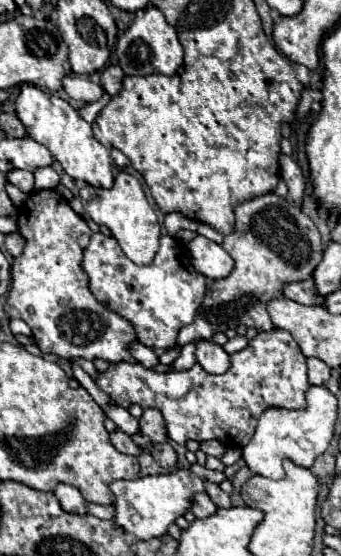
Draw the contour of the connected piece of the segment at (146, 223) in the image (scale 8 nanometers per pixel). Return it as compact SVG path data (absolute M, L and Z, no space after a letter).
M120 172L118 178L114 180L114 186L110 190L100 190L94 186L84 186L80 190L80 198L84 204L86 214L100 226L108 226L112 236L118 240L122 252L140 266L146 266L154 260L158 252L158 242L160 242L160 224L156 218L154 208L146 200L146 194L140 186L140 182L126 172Z

